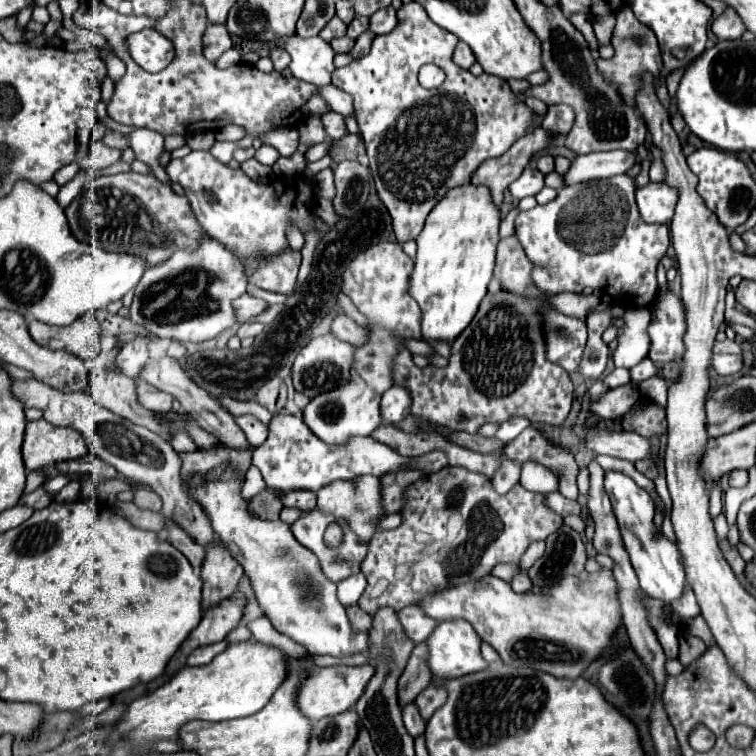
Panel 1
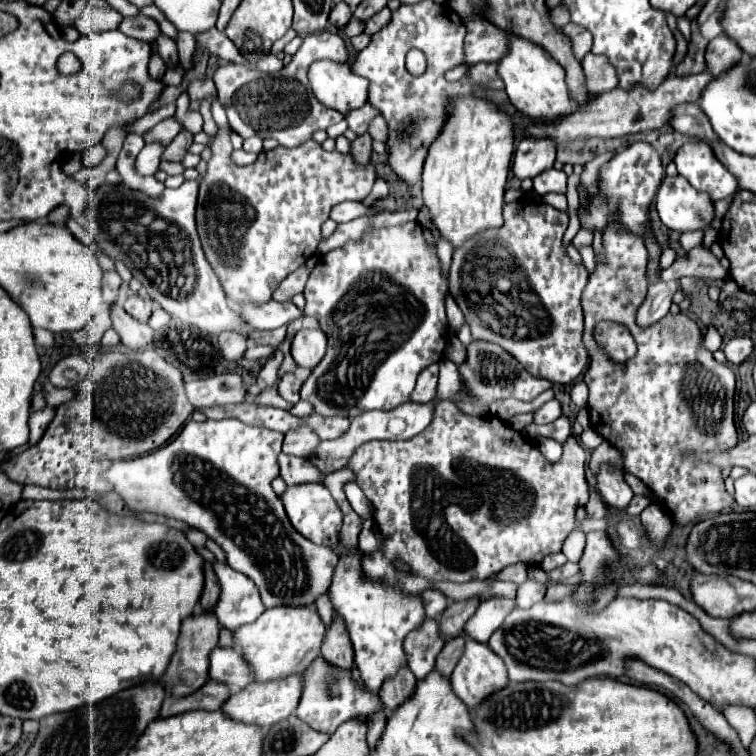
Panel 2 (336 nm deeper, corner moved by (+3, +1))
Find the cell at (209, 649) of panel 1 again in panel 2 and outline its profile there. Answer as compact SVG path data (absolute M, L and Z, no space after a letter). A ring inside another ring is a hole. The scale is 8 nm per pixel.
M217 646L209 654L209 678L227 684L230 694L241 691L251 682L251 674L247 674L243 658L239 658L239 654L235 654L233 648L221 648L221 646Z

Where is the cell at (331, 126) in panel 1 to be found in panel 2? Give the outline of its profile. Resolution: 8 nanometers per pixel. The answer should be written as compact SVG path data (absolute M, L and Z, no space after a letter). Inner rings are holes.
M365 104L365 106L357 108L357 110L347 112L347 114L345 114L345 120L347 120L349 128L351 128L357 136L361 136L361 134L367 130L367 122L371 122L371 118L375 118L377 114L379 114L379 110L373 110L371 104Z

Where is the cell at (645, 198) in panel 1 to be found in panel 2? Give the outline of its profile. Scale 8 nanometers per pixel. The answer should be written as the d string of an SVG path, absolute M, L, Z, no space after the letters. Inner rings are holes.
M665 176L659 190L655 208L661 222L675 232L703 230L713 220L713 202L707 194L697 192L683 176Z

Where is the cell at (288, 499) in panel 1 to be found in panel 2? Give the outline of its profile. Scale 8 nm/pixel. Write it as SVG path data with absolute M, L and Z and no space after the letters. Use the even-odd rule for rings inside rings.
M279 454L279 468L281 468L281 478L287 482L287 486L325 482L325 474L307 458Z

